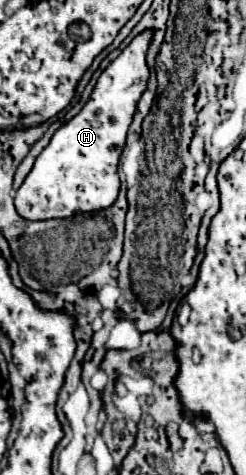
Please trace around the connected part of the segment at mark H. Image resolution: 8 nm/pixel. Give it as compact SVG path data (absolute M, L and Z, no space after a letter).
M144 31L102 71L98 77L96 87L92 89L92 95L88 103L82 107L82 111L72 117L64 127L60 127L46 149L38 155L34 169L24 179L22 187L16 191L16 211L28 219L28 221L40 221L40 219L54 219L54 217L72 217L76 213L90 213L110 207L120 191L120 179L118 179L118 159L122 153L122 147L126 143L126 131L132 123L132 117L136 113L136 105L140 95L146 89L148 81L148 65L144 61L148 43L152 39L152 31Z

